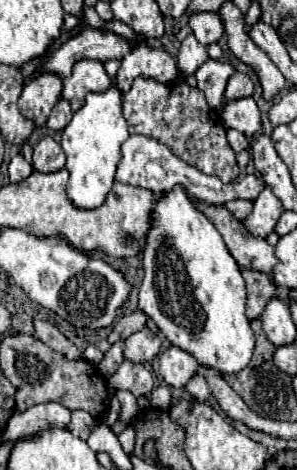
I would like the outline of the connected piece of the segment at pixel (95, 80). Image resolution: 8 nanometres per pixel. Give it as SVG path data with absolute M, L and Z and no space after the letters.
M77 60L71 76L63 78L63 98L69 100L73 110L79 110L89 92L105 92L111 86L111 78L105 72L101 60Z

